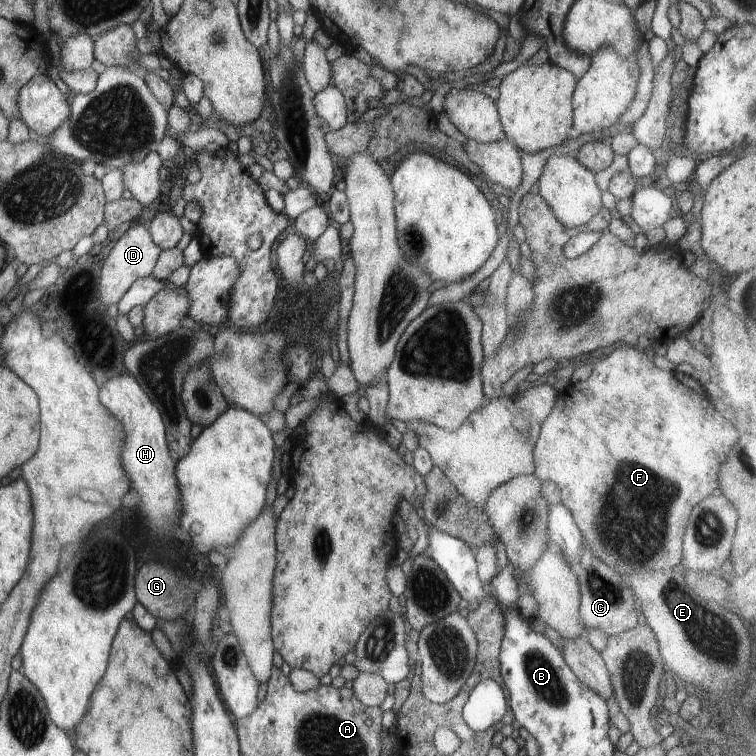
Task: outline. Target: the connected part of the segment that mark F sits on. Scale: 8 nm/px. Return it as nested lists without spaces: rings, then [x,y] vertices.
[[[618,344],[605,358],[601,358],[592,365],[593,370],[586,380],[571,382],[563,394],[556,394],[553,408],[541,422],[538,438],[533,448],[534,470],[532,475],[541,482],[551,481],[555,484],[560,492],[560,504],[569,510],[577,530],[581,532],[583,545],[587,544],[591,548],[591,554],[617,575],[627,576],[637,570],[677,569],[681,561],[681,540],[689,512],[701,498],[705,498],[707,494],[711,494],[717,488],[719,464],[725,460],[727,452],[737,442],[737,430],[729,422],[725,422],[713,410],[713,406],[709,406],[712,404],[711,397],[705,396],[706,388],[704,386],[699,388],[700,385],[695,384],[695,381],[685,374],[676,371],[665,372],[665,370],[656,368],[641,349]]]

